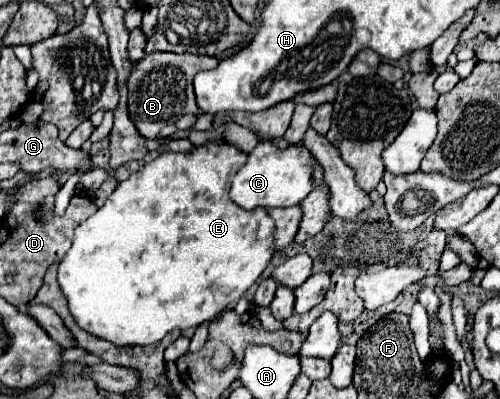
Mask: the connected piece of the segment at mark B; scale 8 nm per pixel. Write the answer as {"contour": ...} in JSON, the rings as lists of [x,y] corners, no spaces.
{"contour":[[[151,52],[135,64],[129,80],[129,116],[143,138],[157,138],[159,130],[167,124],[175,124],[183,114],[199,114],[193,94],[193,76],[199,70],[211,70],[219,64],[215,56],[197,54],[173,54],[173,52]]]}

